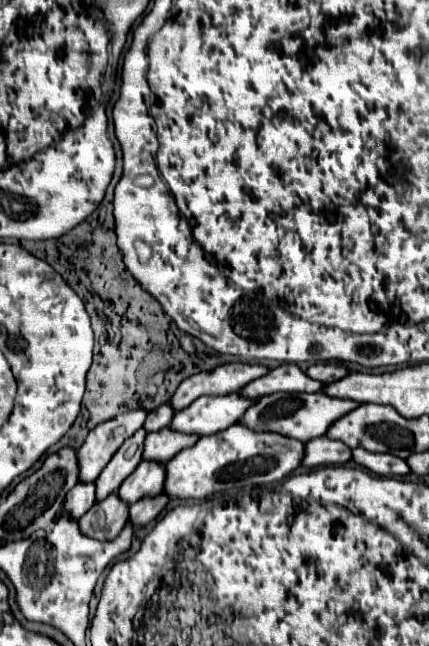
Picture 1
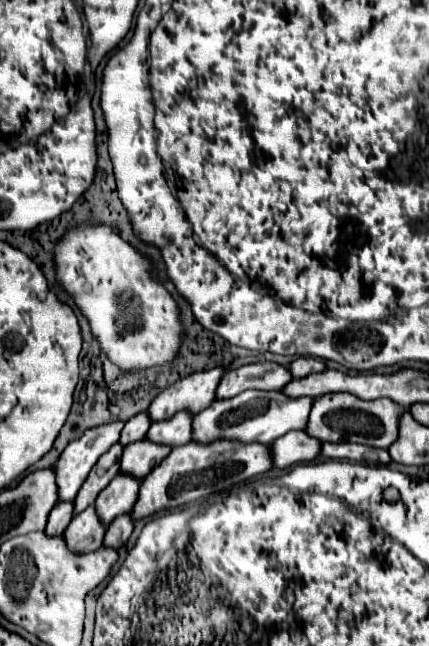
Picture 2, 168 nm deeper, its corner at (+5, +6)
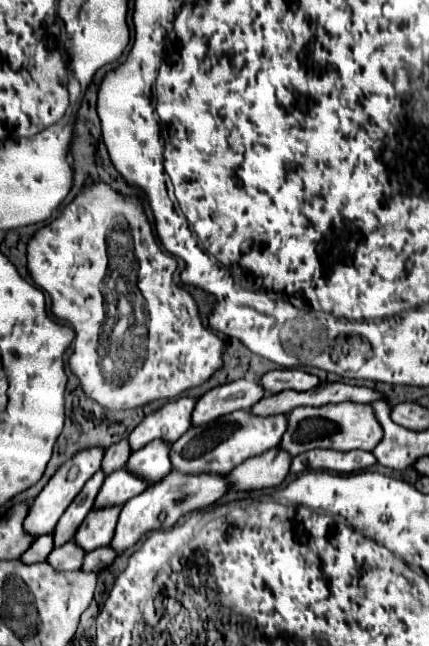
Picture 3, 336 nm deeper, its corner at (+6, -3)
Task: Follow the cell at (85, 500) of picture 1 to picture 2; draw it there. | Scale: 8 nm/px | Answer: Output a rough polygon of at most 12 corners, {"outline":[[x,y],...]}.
{"outline":[[58,501],[46,533],[62,535],[74,515],[74,501]]}

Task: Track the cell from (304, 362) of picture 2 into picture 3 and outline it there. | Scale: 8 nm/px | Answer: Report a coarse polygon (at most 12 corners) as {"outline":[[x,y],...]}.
{"outline":[[271,370],[259,380],[267,394],[305,392],[319,378],[303,370]]}

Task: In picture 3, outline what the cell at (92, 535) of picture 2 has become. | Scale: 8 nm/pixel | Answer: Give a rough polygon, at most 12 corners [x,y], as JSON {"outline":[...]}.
{"outline":[[73,542],[55,548],[47,562],[59,572],[79,570],[85,552]]}

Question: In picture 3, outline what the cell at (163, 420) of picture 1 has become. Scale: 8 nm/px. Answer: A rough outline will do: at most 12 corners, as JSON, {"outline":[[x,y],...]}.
{"outline":[[127,440],[105,450],[105,476],[121,470],[129,458]]}

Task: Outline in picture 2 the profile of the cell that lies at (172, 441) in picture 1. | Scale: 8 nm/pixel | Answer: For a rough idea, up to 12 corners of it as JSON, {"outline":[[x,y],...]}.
{"outline":[[142,439],[124,447],[120,471],[144,479],[168,445]]}

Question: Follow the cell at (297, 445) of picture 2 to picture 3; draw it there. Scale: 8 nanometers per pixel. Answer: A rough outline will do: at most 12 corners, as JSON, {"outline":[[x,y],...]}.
{"outline":[[279,448],[253,456],[227,474],[229,490],[275,488],[291,456]]}

